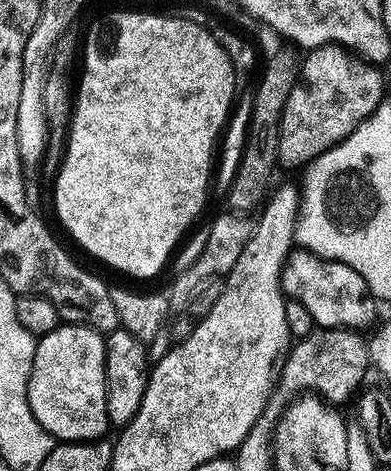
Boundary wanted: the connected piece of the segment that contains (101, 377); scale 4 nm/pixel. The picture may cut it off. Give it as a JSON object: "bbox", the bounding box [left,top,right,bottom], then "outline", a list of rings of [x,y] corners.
{"bbox":[29,322,111,443],"outline":[[[66,322],[37,339],[29,376],[29,405],[50,435],[60,442],[79,443],[105,437],[111,422],[106,402],[106,349],[103,333],[88,324]]]}

